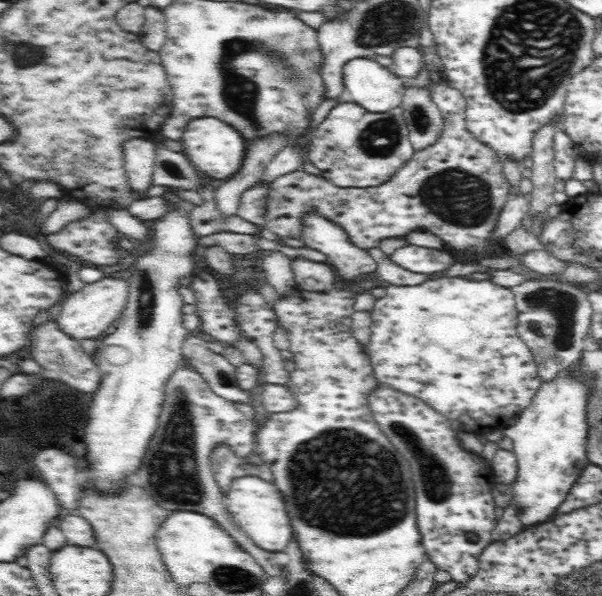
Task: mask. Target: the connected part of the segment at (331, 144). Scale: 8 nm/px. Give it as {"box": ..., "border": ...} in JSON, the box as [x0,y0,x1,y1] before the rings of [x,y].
{"box":[311,103,415,188],"border":[[[355,103],[337,105],[312,134],[311,163],[321,169],[324,178],[333,185],[346,188],[370,188],[389,181],[389,177],[393,177],[393,173],[415,153],[402,115],[370,113]]]}

